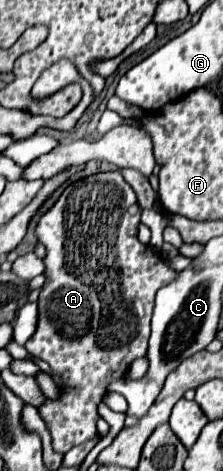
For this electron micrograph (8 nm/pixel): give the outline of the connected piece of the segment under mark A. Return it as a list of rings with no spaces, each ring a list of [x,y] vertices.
[[[97,172],[77,182],[71,182],[57,202],[39,218],[35,226],[37,238],[47,248],[45,284],[39,294],[39,322],[35,334],[27,340],[25,348],[33,356],[47,362],[63,382],[55,400],[45,398],[39,406],[39,414],[45,420],[53,450],[65,454],[73,446],[87,440],[101,438],[97,432],[99,404],[107,394],[107,386],[113,380],[127,378],[133,360],[147,354],[147,340],[151,332],[153,300],[159,288],[173,282],[179,272],[169,266],[163,254],[153,252],[149,244],[141,244],[137,238],[137,226],[141,218],[141,206],[133,188],[123,180],[121,172]]]

